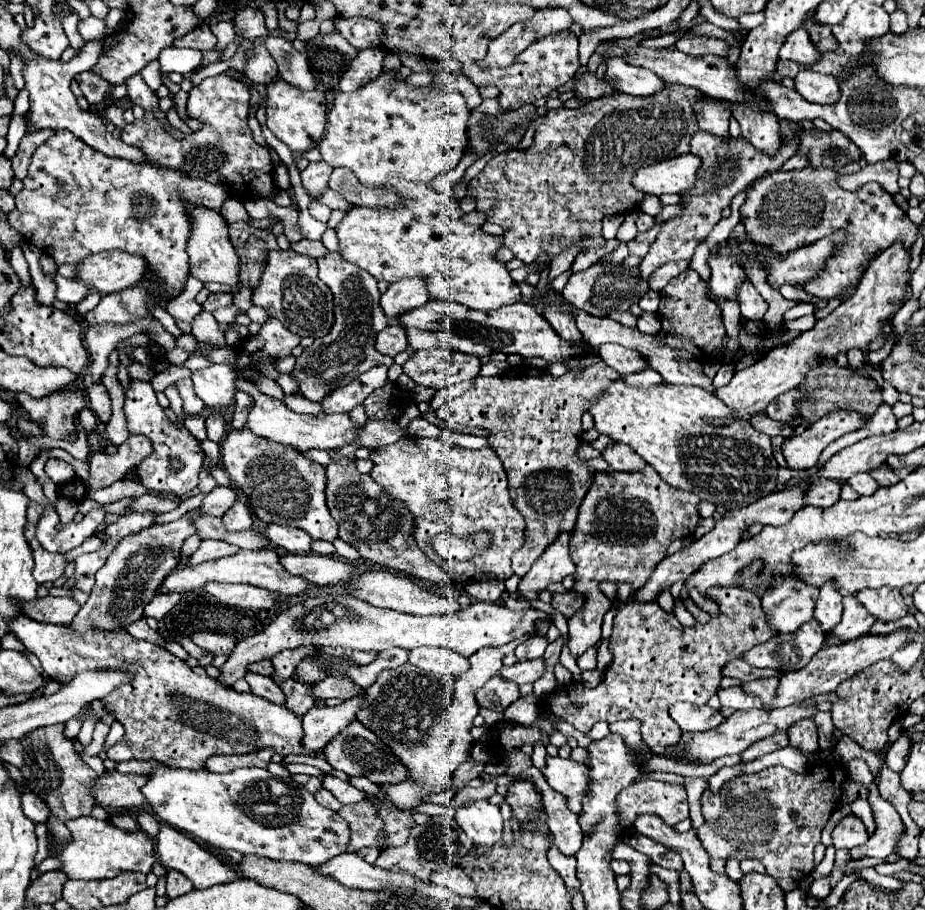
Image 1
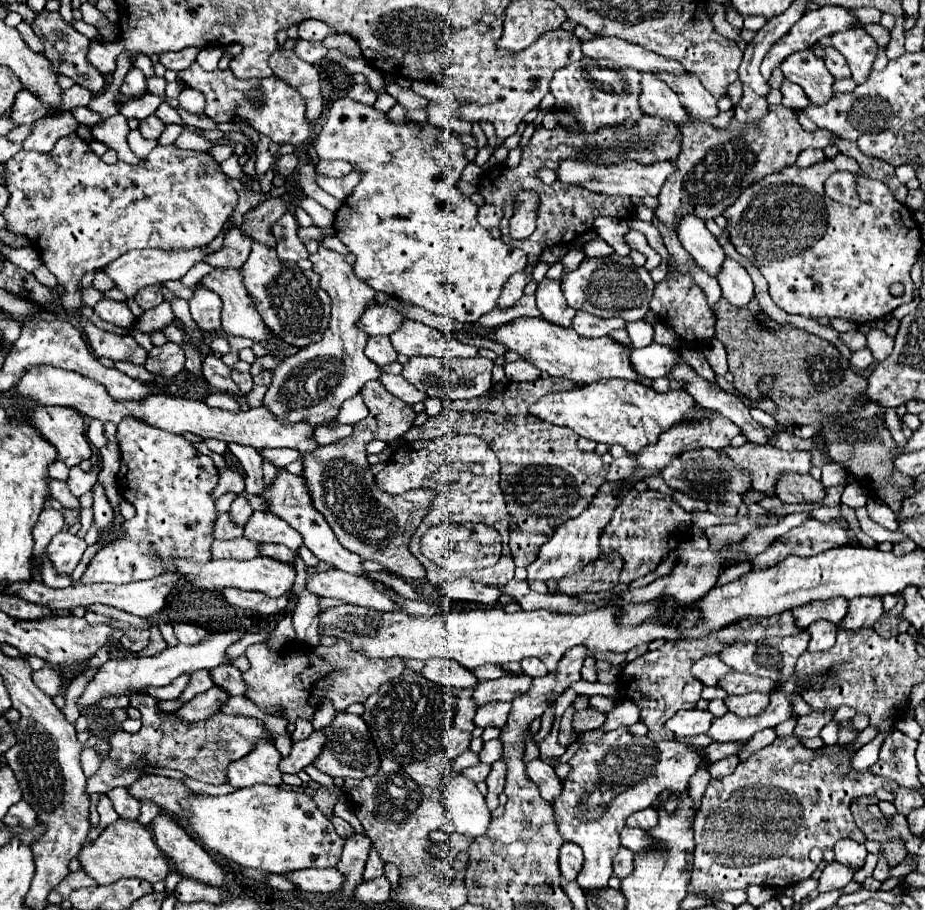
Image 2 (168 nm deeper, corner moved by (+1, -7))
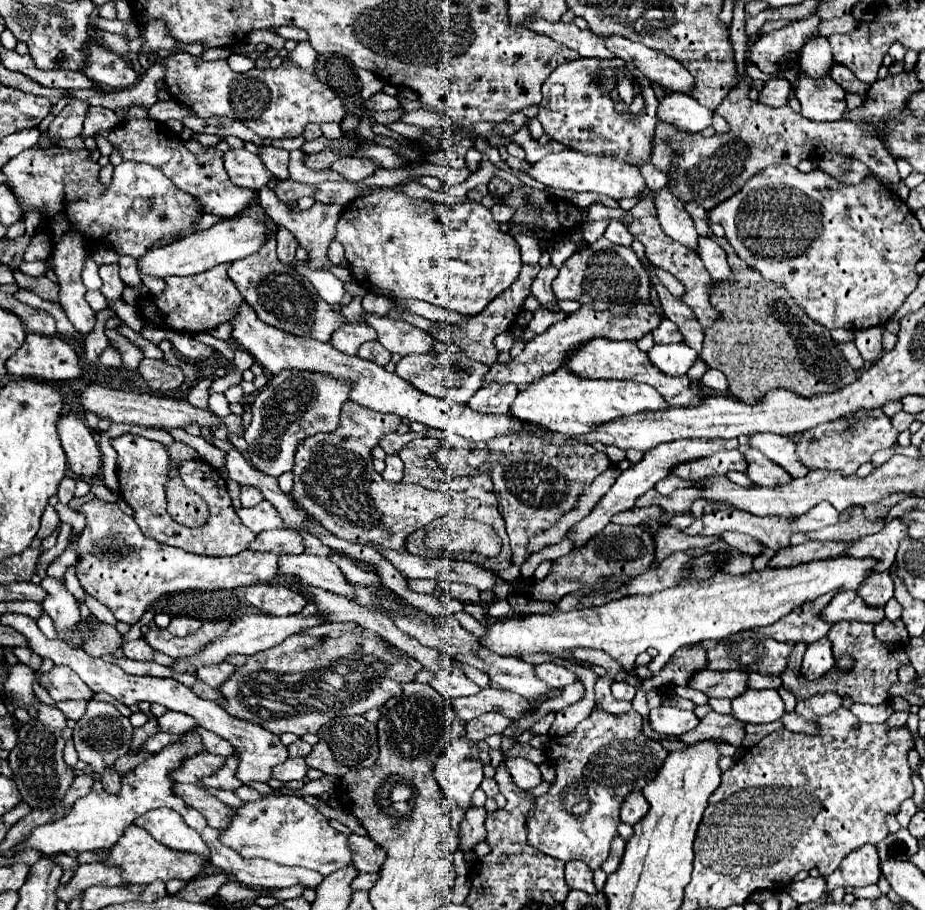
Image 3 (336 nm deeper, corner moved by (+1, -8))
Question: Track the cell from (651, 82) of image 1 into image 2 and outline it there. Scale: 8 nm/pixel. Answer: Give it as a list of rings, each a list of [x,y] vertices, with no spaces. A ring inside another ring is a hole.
[[[645,72],[641,80],[641,88],[643,92],[641,92],[639,102],[647,116],[665,118],[665,122],[675,122],[675,124],[685,124],[691,120],[687,118],[687,110],[683,110],[679,96],[655,74]]]

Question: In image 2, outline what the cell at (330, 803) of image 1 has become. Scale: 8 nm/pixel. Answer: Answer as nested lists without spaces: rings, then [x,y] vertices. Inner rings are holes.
[[[331,816],[329,820],[331,820],[331,824],[335,826],[335,830],[337,830],[337,834],[339,834],[341,838],[345,838],[345,840],[347,840],[347,838],[351,838],[351,836],[355,834],[355,830],[353,830],[353,828],[349,826],[349,822],[345,822],[343,818],[337,818],[337,816]]]

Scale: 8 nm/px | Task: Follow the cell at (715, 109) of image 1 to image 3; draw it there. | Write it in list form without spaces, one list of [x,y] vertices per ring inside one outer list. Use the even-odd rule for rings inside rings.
[[[619,35],[607,37],[607,47],[611,47],[615,57],[633,63],[651,83],[659,85],[661,89],[687,93],[695,89],[695,77],[679,61],[663,55],[661,51],[653,51]]]

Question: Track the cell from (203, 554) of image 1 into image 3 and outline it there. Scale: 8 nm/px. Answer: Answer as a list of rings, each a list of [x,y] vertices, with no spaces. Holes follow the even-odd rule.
[[[279,529],[279,531],[263,531],[249,543],[249,551],[267,551],[275,555],[301,555],[303,539],[297,531]]]

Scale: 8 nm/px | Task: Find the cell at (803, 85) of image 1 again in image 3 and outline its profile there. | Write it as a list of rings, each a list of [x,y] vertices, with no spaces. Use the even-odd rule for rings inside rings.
[[[769,79],[761,91],[759,101],[771,107],[781,107],[789,105],[789,95],[791,95],[791,83],[787,79]]]

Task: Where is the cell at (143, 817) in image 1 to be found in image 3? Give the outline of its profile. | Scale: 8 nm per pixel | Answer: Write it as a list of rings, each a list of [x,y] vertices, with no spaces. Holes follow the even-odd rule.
[[[95,699],[89,701],[87,713],[77,721],[77,727],[73,733],[73,743],[79,753],[79,759],[87,761],[89,765],[93,765],[95,773],[103,775],[101,785],[111,795],[117,795],[121,791],[121,777],[111,769],[111,765],[119,755],[125,755],[129,751],[131,735],[133,735],[133,727],[131,727],[129,719],[123,717],[111,703],[103,703],[103,701],[95,701]]]

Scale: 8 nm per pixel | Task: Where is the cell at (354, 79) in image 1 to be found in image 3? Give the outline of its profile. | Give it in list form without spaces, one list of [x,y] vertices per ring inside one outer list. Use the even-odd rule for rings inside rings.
[[[379,91],[375,95],[371,95],[367,101],[365,101],[365,107],[369,111],[387,111],[387,109],[399,109],[399,103],[395,97]]]

